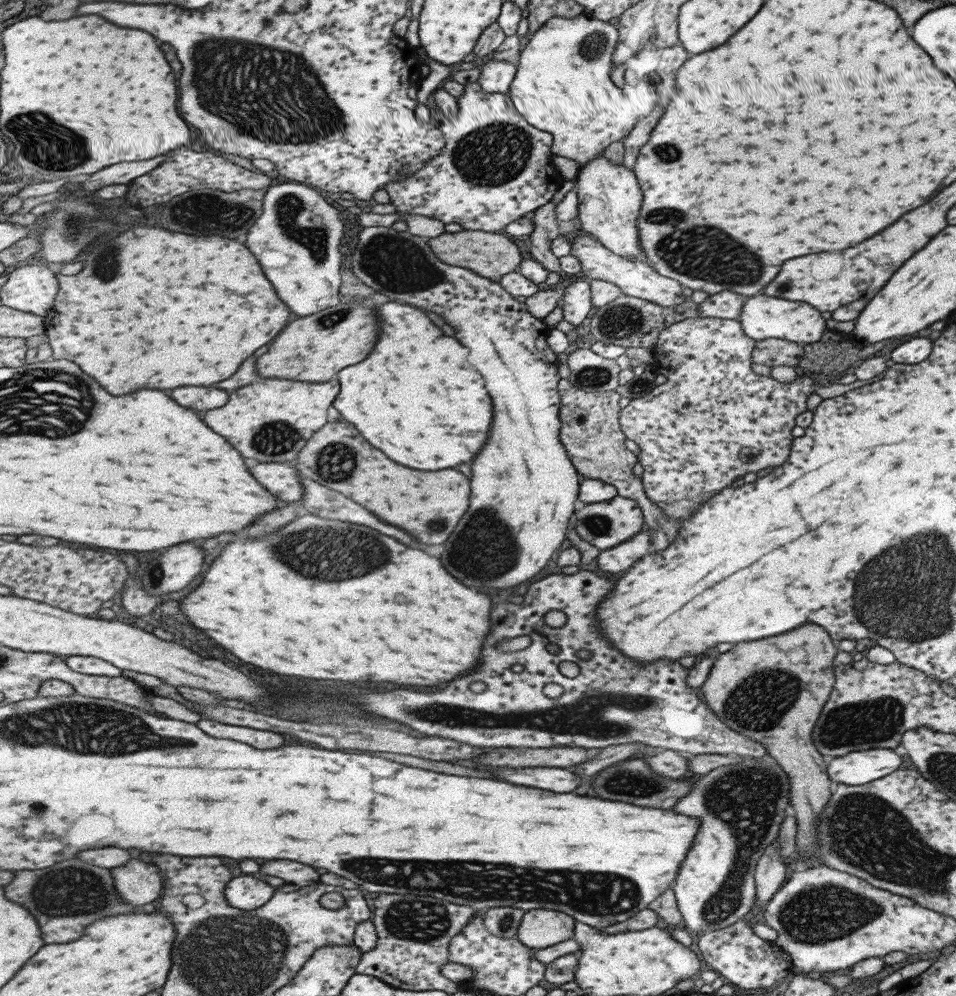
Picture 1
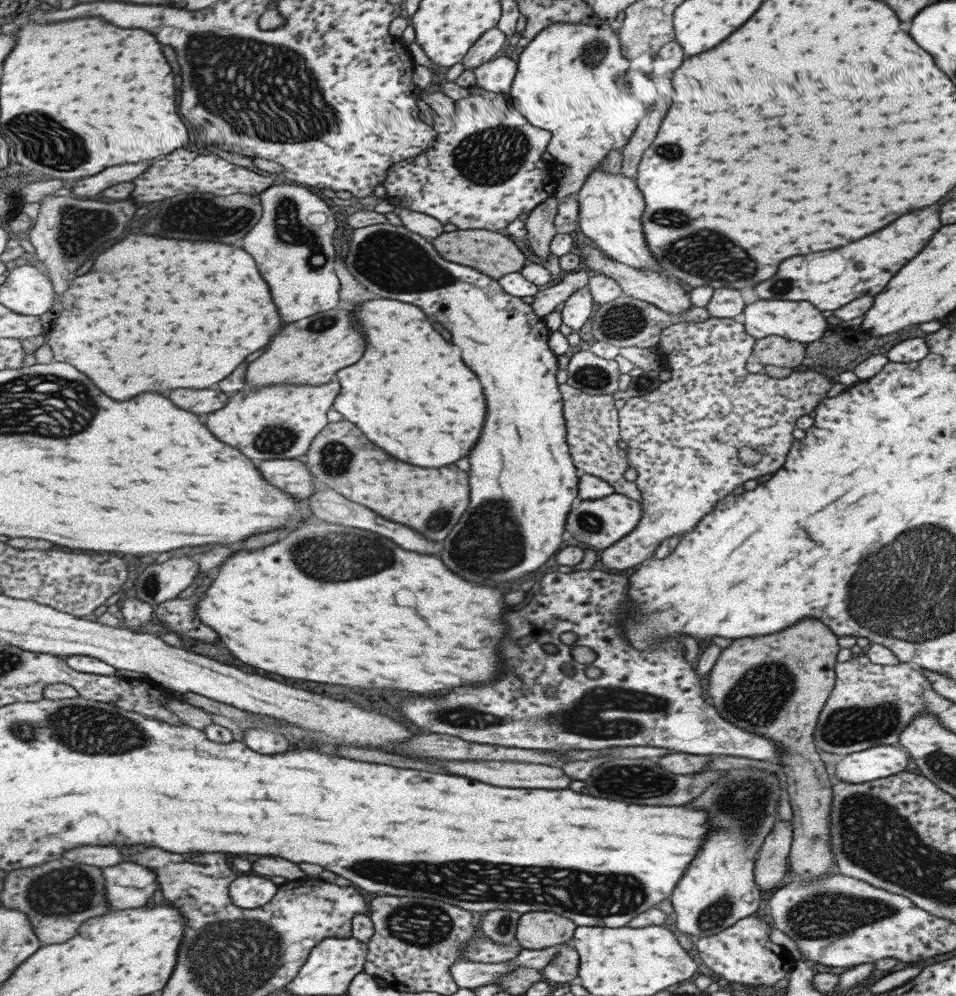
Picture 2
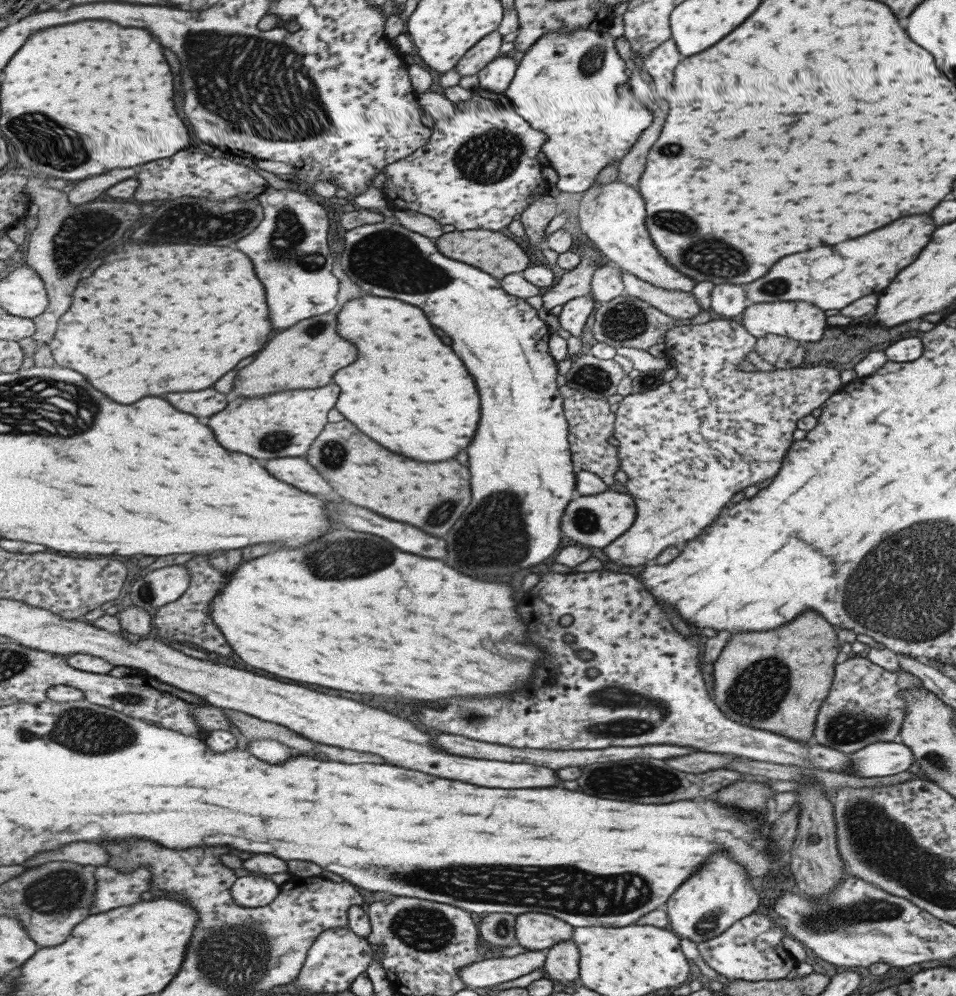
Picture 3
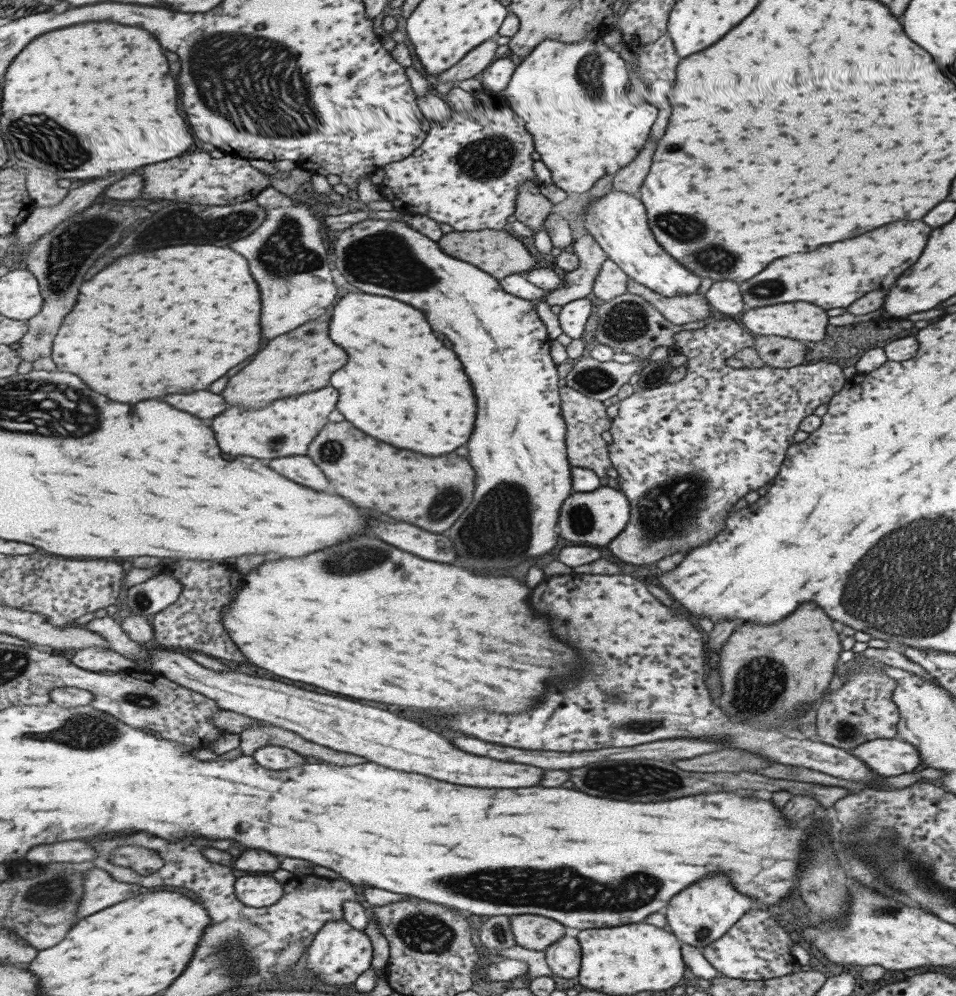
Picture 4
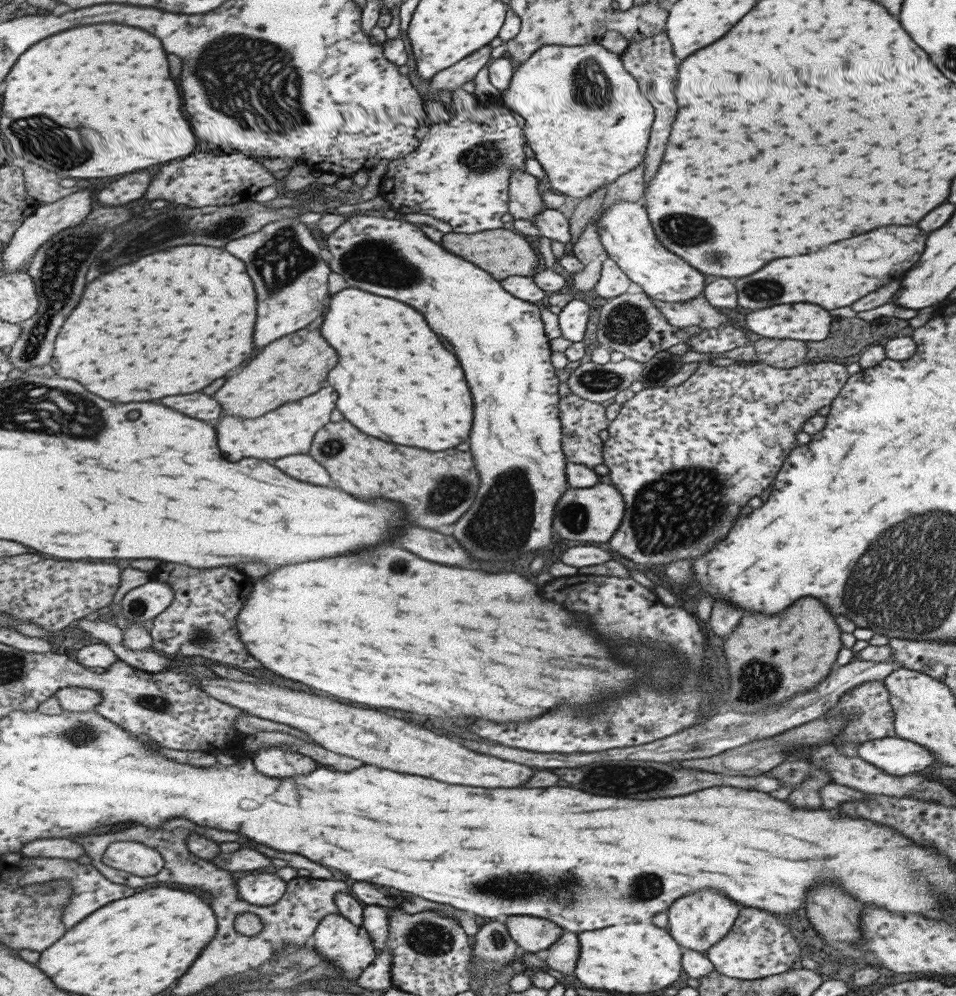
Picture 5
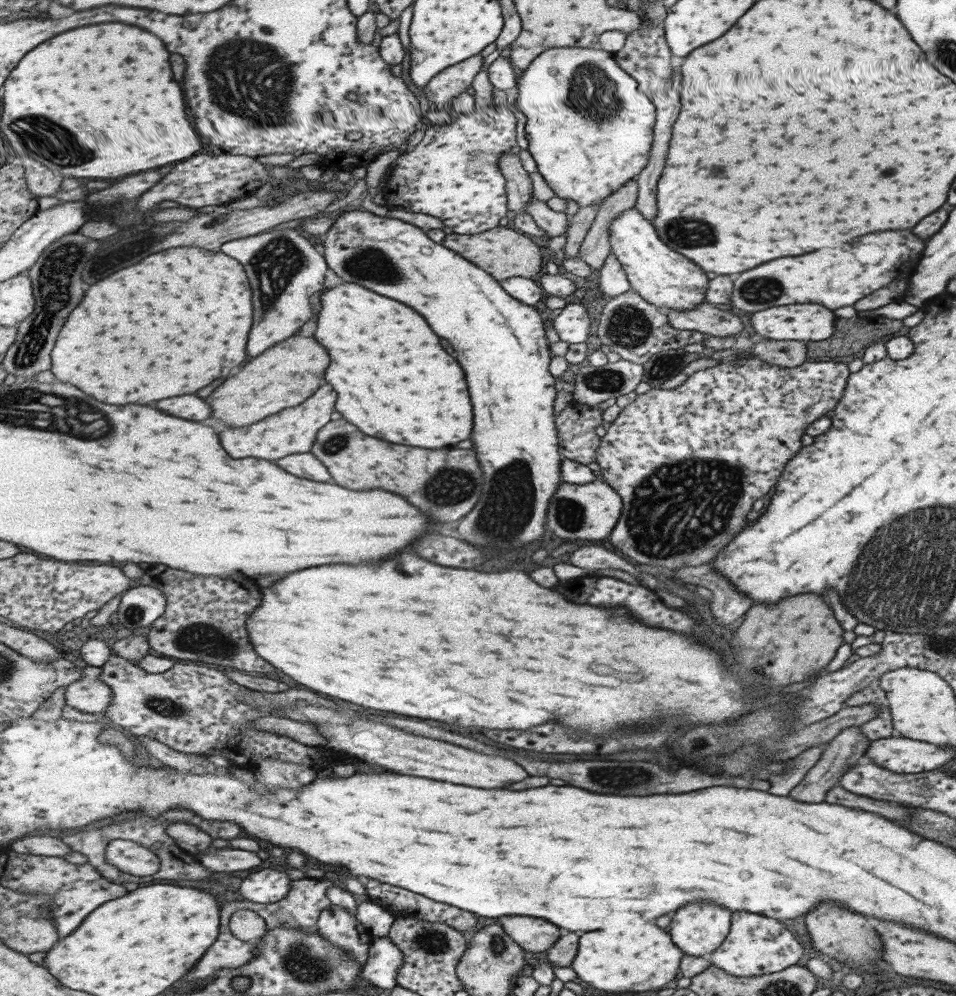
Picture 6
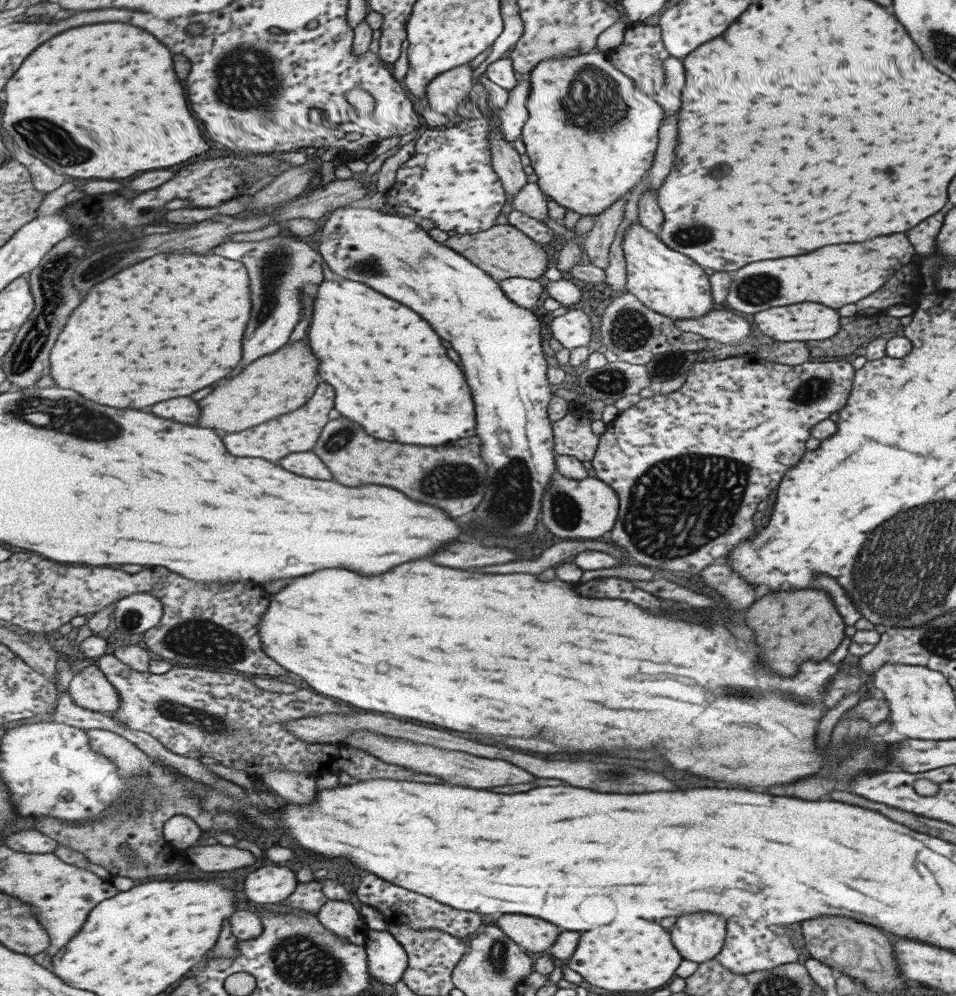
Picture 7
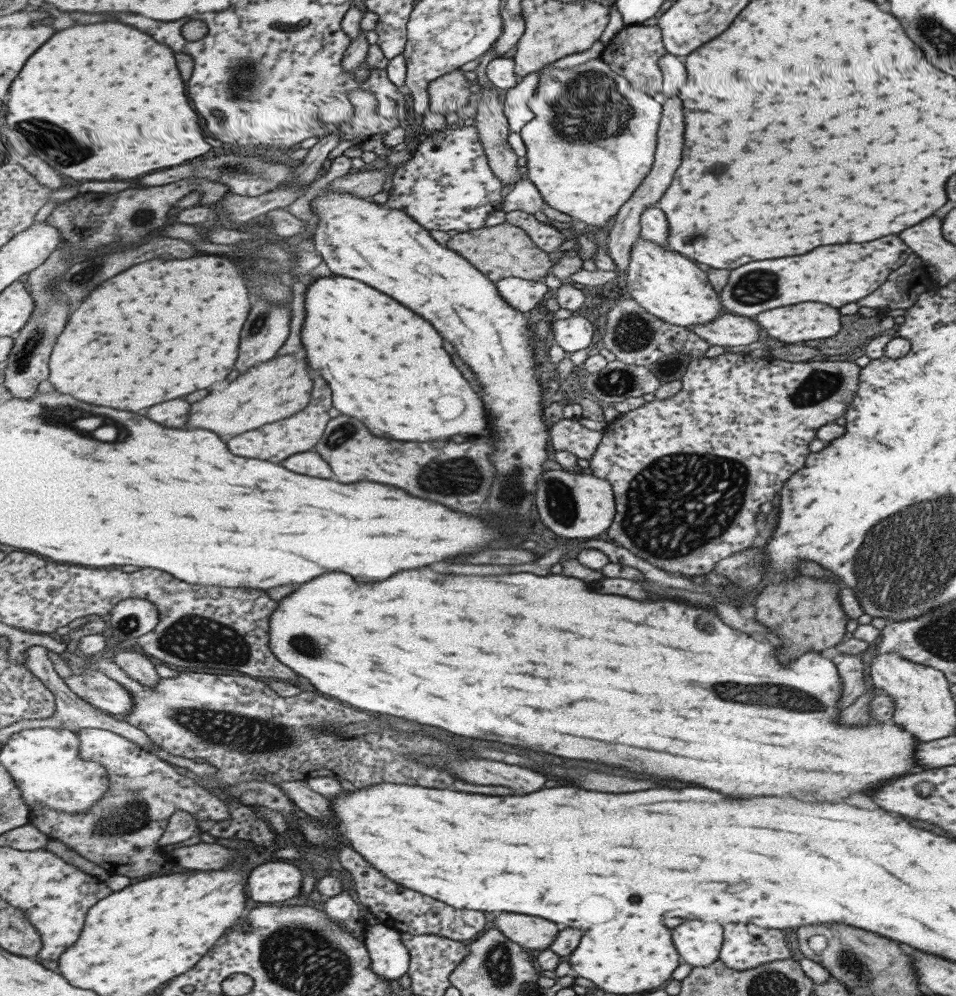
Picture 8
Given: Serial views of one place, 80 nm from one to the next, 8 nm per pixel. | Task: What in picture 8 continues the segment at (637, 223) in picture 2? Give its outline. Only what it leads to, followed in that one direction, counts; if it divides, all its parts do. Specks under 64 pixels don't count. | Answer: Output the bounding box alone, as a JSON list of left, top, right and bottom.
[626,238,723,327]

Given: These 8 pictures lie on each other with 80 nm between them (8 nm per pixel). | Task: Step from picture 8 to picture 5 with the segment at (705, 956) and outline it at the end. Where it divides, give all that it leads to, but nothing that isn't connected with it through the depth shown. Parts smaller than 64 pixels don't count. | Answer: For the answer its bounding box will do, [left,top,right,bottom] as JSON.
[667,890,743,954]

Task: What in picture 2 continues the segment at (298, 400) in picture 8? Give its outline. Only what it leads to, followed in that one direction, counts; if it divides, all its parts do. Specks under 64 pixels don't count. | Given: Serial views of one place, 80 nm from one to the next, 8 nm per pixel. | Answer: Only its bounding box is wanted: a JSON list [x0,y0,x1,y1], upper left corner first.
[247,304,365,388]

